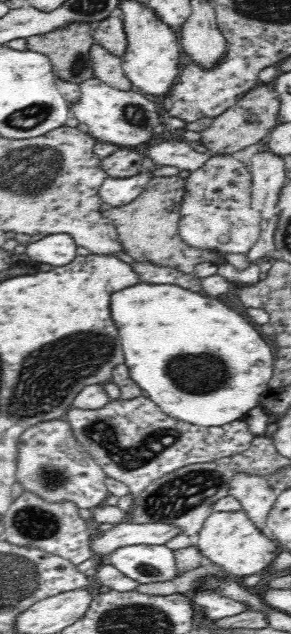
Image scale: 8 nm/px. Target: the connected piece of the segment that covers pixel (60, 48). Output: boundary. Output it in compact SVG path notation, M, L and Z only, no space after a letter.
M74 21L43 35L29 36L25 48L32 52L42 53L50 59L54 74L64 80L80 84L83 80L94 77L90 48L94 46L95 38L91 35L90 23Z

